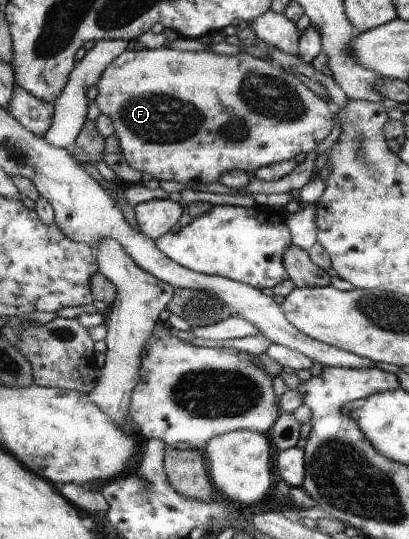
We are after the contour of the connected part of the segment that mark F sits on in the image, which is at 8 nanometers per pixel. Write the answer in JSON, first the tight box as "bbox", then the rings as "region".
{"bbox":[95,47,333,189],"region":[[[169,47],[157,49],[146,48],[136,50],[127,49],[123,54],[115,58],[115,62],[105,68],[101,78],[97,80],[97,96],[95,101],[101,110],[101,114],[109,116],[113,120],[115,136],[119,138],[120,148],[125,160],[133,169],[141,173],[153,175],[153,179],[173,180],[186,185],[186,189],[194,189],[197,184],[212,184],[218,182],[225,172],[243,170],[256,171],[257,168],[267,167],[271,164],[291,160],[301,153],[306,155],[317,149],[333,130],[333,109],[331,104],[322,99],[315,91],[311,92],[301,78],[295,78],[295,74],[287,74],[287,71],[279,72],[279,66],[271,66],[271,62],[252,56],[246,52],[235,55],[219,54],[212,50],[199,50],[199,52],[181,51]]]}

